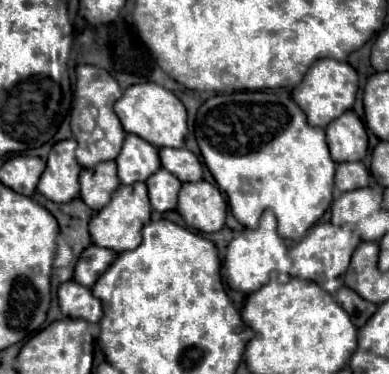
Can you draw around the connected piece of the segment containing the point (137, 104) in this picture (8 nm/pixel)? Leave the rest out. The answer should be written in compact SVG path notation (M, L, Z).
M144 82L144 84L134 84L130 86L122 98L114 104L114 112L122 122L122 128L128 134L136 134L142 140L154 144L156 148L170 146L170 148L182 148L184 138L186 138L186 108L184 104L166 88L154 84L154 82Z

